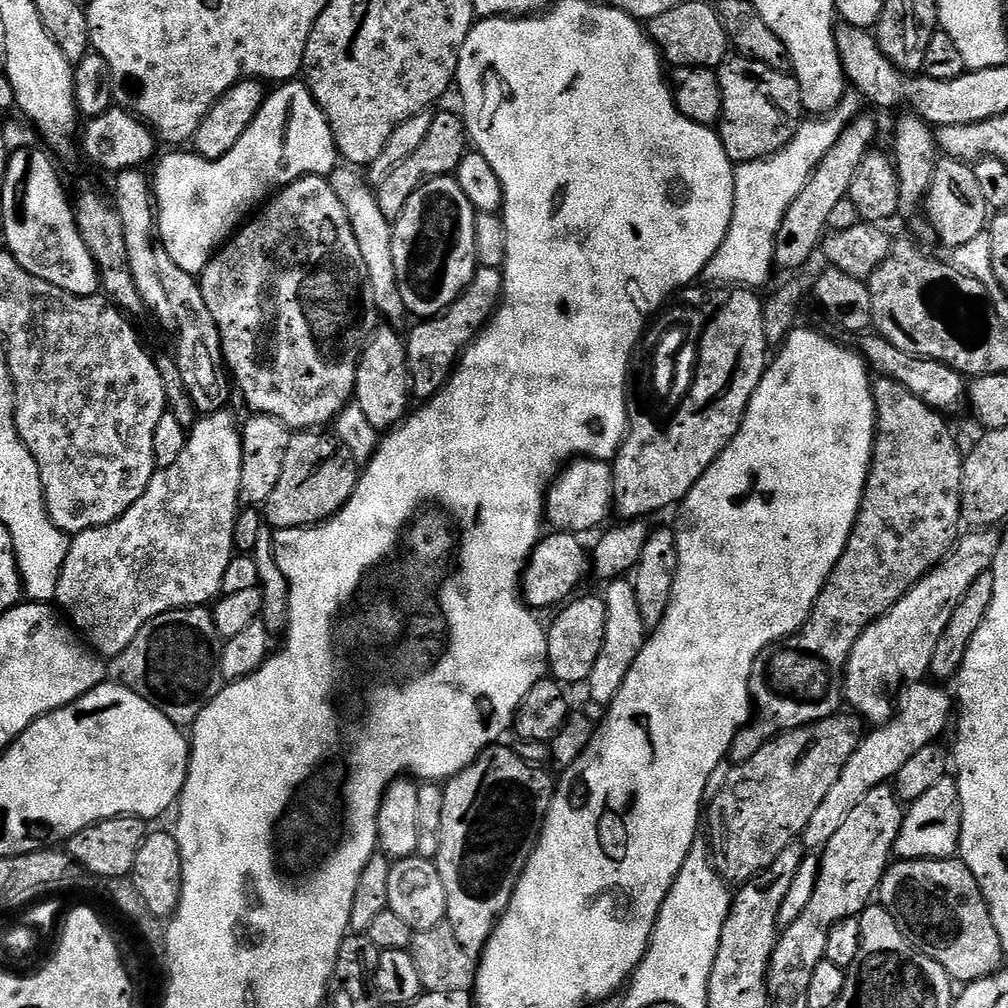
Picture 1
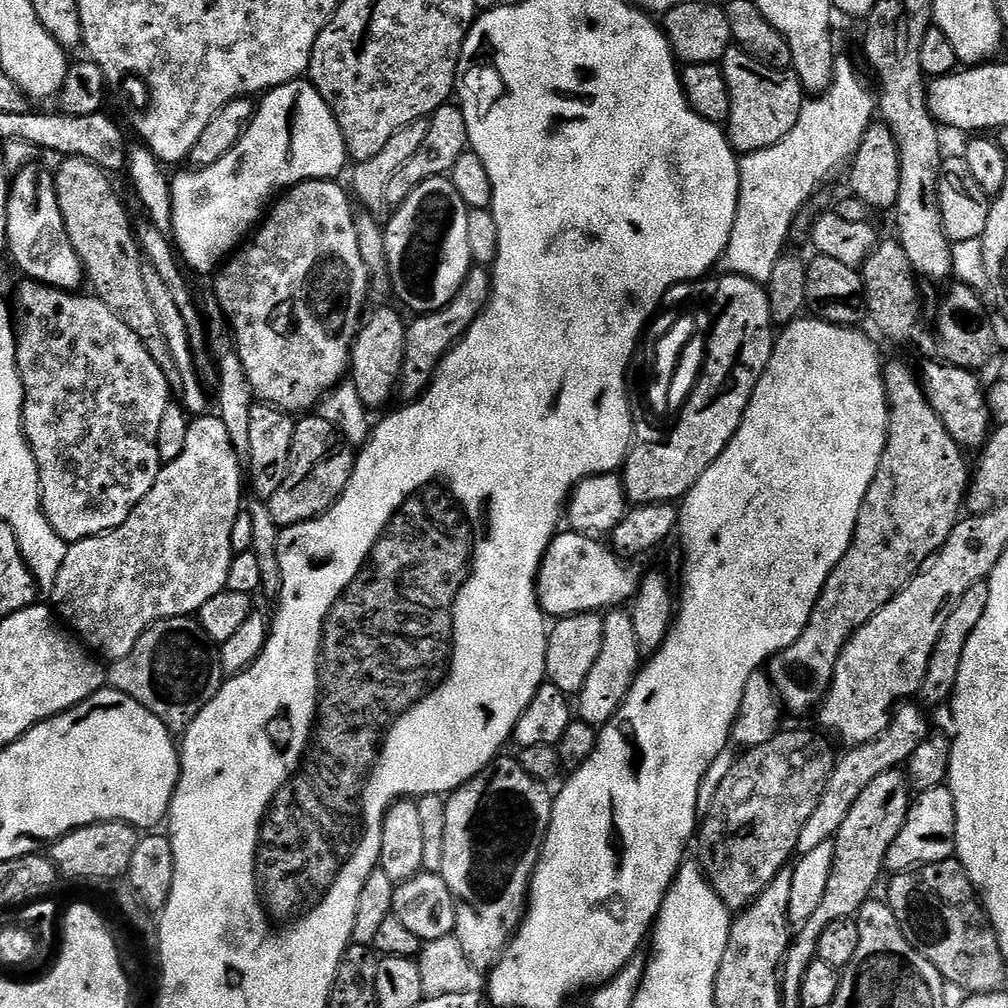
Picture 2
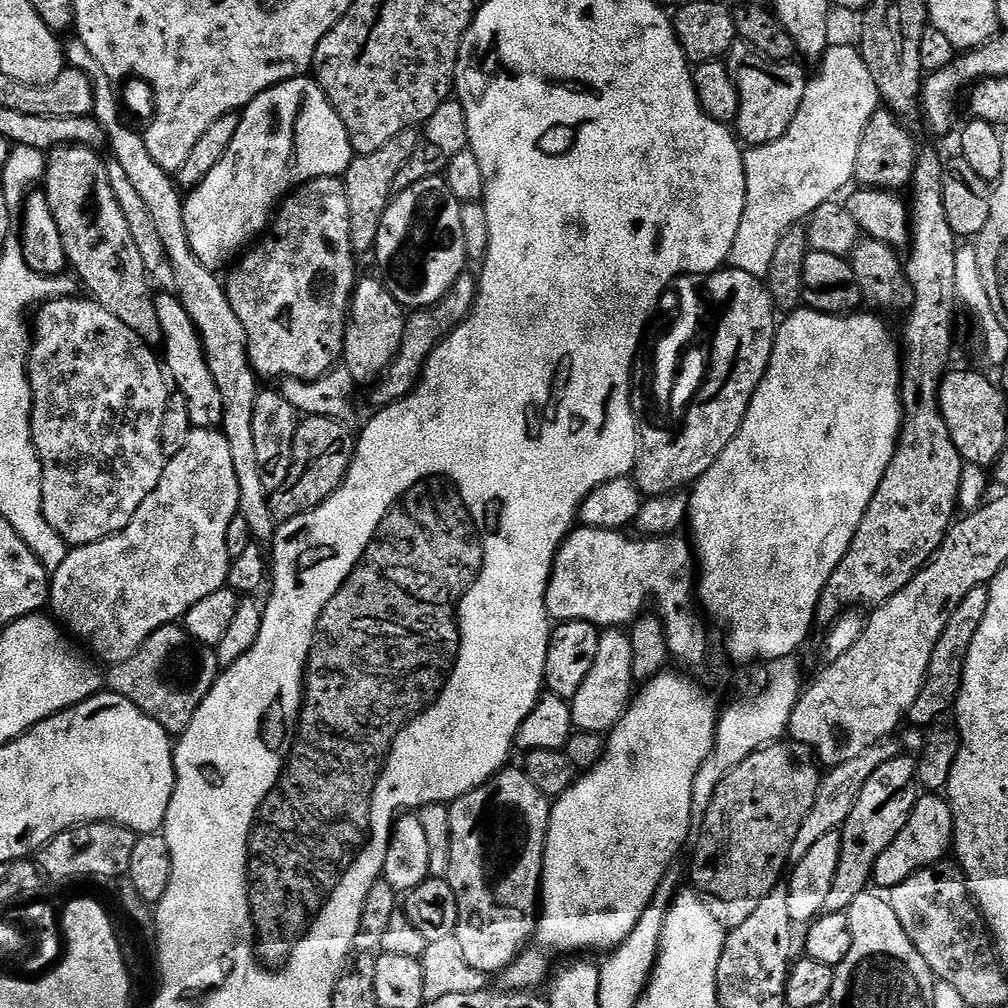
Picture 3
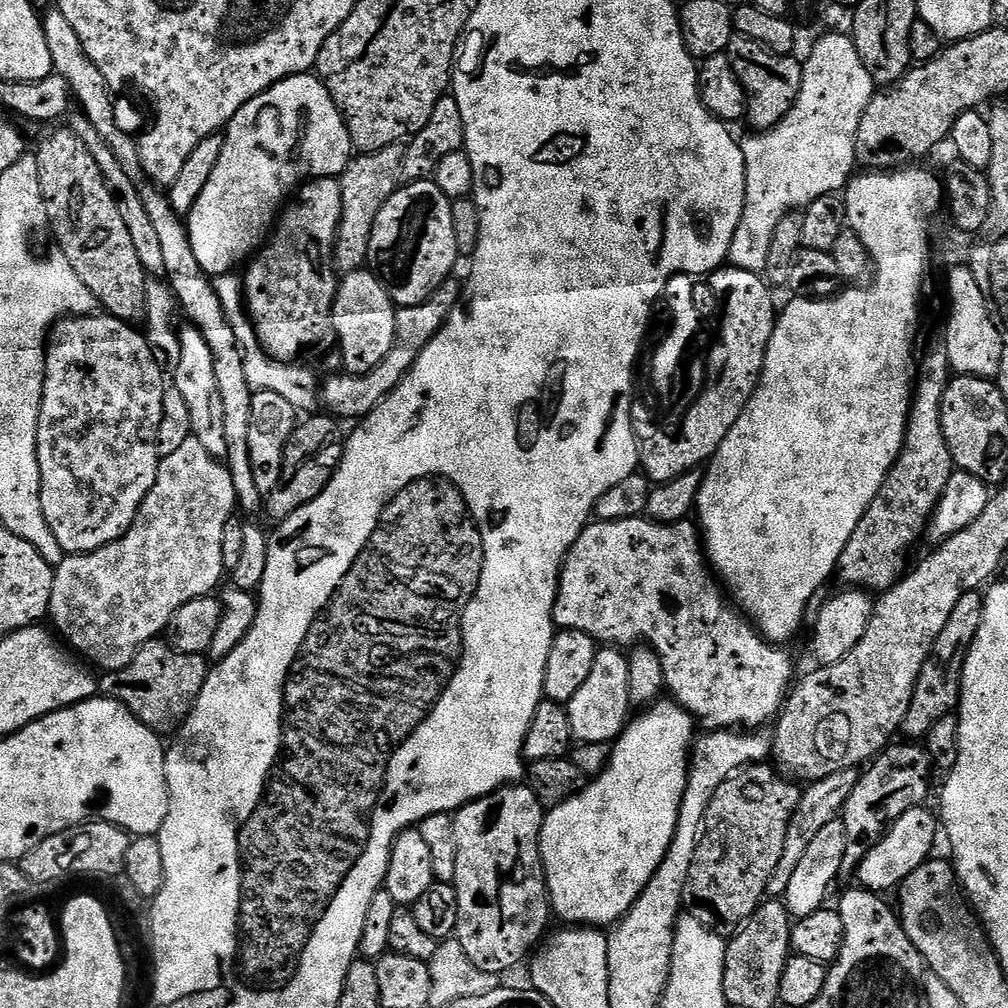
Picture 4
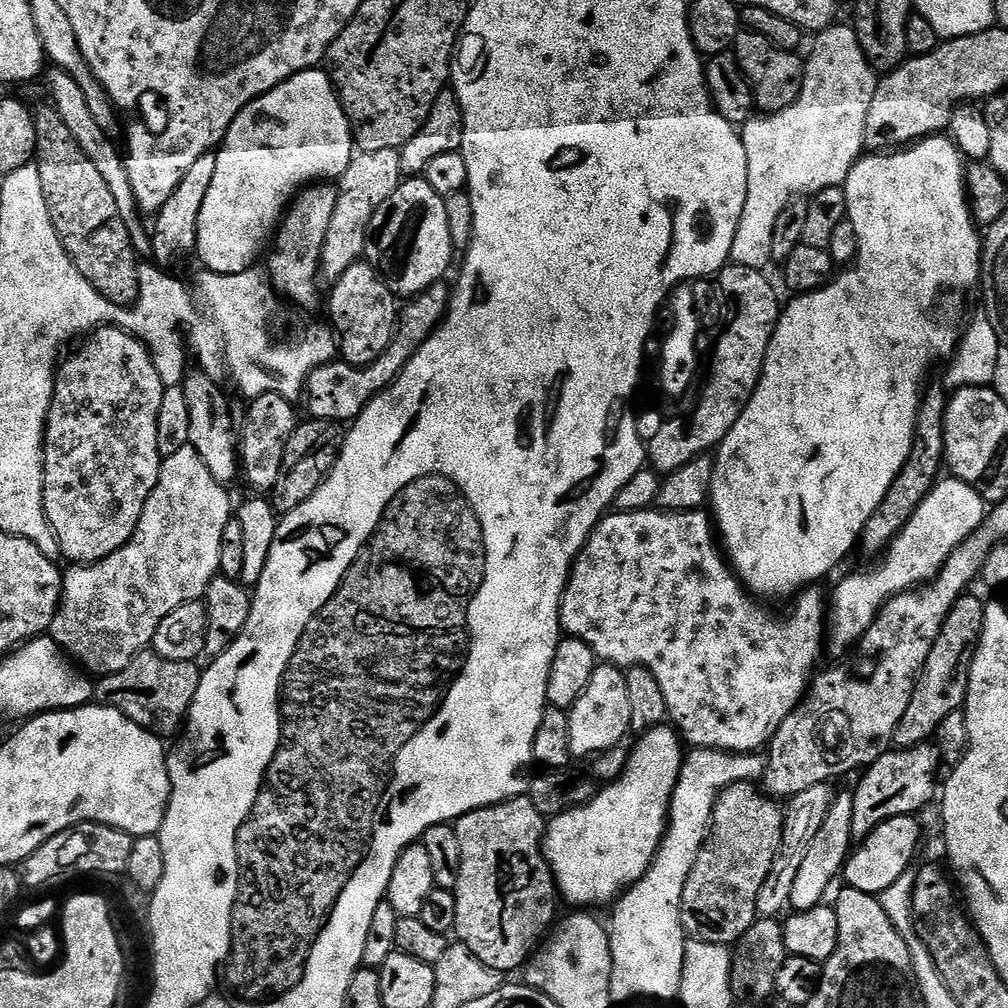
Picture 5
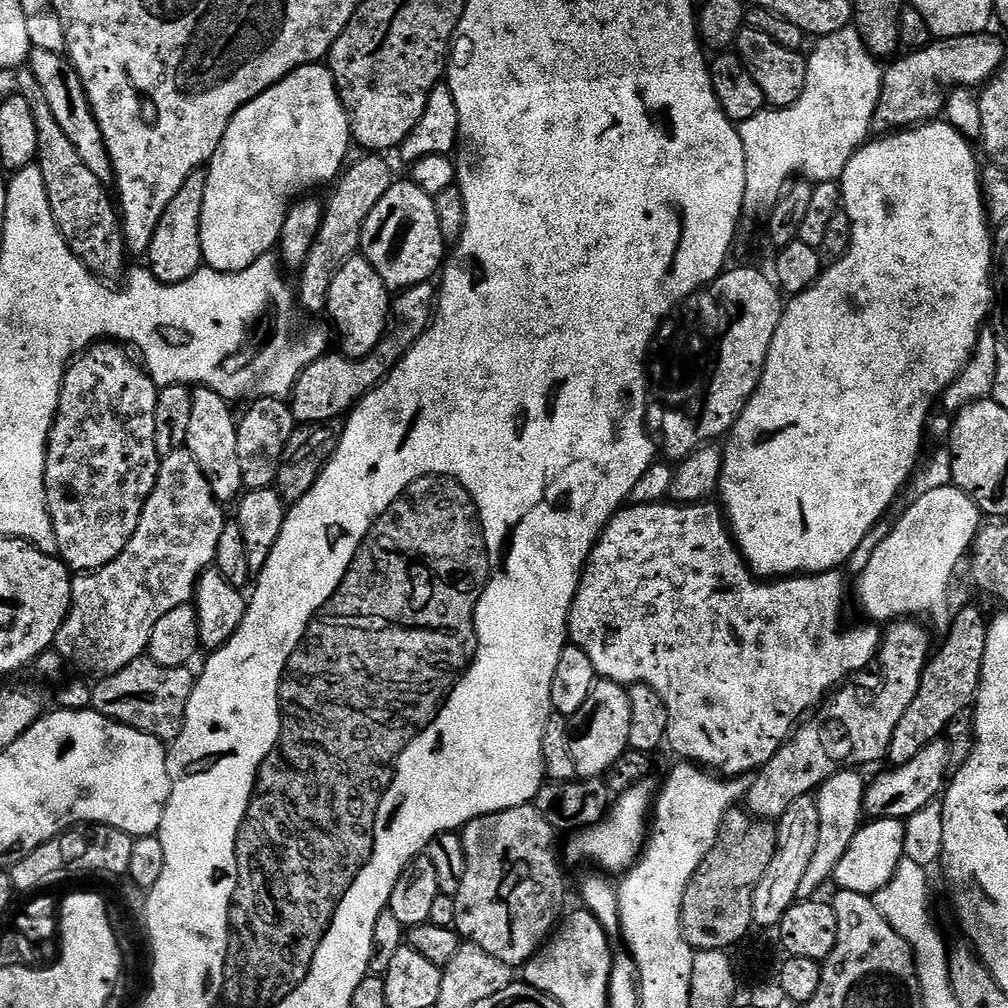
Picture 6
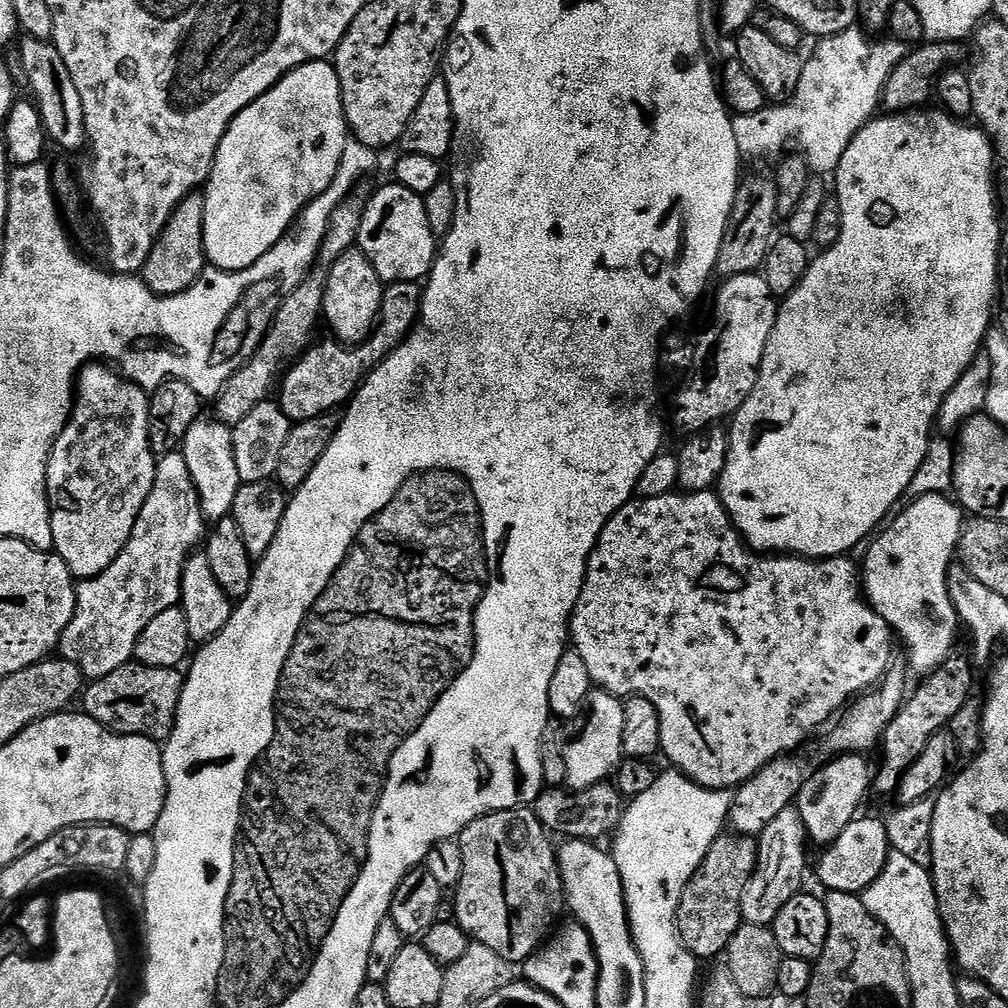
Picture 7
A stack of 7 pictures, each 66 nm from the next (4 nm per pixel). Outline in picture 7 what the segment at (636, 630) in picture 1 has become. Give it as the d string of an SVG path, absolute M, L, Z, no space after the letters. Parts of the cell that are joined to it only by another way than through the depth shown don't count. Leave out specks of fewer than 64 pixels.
M596 690L589 696L586 708L584 725L581 726L576 741L569 748L563 749L568 780L577 780L577 785L580 786L607 781L626 759L622 742L622 730L626 726L624 700L611 692Z

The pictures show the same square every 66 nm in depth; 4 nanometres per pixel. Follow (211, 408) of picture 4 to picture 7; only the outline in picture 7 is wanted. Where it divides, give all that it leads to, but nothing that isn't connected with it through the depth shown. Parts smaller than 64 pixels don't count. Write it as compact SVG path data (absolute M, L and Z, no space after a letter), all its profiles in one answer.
M201 418L194 422L194 426L190 426L182 445L182 451L200 494L200 505L204 510L205 521L219 522L231 517L234 498L238 498L241 483L238 462L234 462L232 428L219 419L211 419Z

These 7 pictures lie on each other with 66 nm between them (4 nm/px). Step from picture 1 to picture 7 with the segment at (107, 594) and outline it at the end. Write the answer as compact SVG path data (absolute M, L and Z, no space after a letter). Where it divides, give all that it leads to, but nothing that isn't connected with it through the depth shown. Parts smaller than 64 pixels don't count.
M177 450L159 457L156 466L156 477L154 478L154 486L152 487L152 493L150 498L146 502L146 506L142 510L142 514L138 518L136 523L136 529L132 531L132 537L130 542L122 550L122 554L114 561L108 568L107 572L101 574L101 576L95 576L92 580L81 580L76 586L76 610L74 612L74 618L70 622L70 626L66 628L60 639L60 647L58 649L59 655L65 660L74 662L80 667L81 672L89 681L101 680L106 678L110 674L114 674L114 670L118 670L123 664L129 663L135 657L136 643L138 638L142 634L142 630L146 630L146 626L150 626L150 622L154 622L154 618L158 618L158 614L162 614L166 610L177 607L180 603L180 587L182 586L182 580L184 578L184 565L188 563L188 559L197 551L196 548L205 543L206 540L206 521L204 518L204 510L200 505L200 494L196 489L194 478L190 474L190 466L186 464L186 458L183 451Z

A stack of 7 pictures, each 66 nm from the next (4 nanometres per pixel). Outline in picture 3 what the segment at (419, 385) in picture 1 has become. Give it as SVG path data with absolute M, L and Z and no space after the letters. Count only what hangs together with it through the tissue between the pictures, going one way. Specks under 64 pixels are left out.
M466 270L437 304L413 311L405 319L402 346L398 354L384 375L371 385L373 409L389 408L394 402L404 400L412 393L421 374L424 373L424 364L430 358L430 354L472 313L472 308L476 305L477 287L477 277L473 273L471 276L471 271Z

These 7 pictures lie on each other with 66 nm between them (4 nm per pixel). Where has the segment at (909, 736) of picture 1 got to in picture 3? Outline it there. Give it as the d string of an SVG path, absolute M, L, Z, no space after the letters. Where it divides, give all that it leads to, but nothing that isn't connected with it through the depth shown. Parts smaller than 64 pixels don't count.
M889 738L876 744L870 750L866 750L866 754L858 754L858 758L854 758L850 762L835 765L829 771L832 773L829 776L827 773L821 779L818 798L814 798L814 806L810 806L810 814L806 814L806 818L802 821L802 826L798 829L798 835L794 837L791 854L793 861L806 858L806 853L809 852L810 846L814 846L814 842L818 842L818 838L843 829L854 802L860 796L860 791L866 782L866 778L870 778L870 774L874 774L874 770L878 770L878 766L882 766L882 762L890 762L890 758L898 755L898 748L896 748L894 741L895 739Z

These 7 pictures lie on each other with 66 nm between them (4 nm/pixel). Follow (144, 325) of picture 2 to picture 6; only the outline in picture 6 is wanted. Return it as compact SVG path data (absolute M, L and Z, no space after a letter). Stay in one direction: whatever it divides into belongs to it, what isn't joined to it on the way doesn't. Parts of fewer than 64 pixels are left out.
M24 65L15 69L13 76L16 94L29 104L34 122L37 123L38 166L42 170L43 181L46 182L47 197L50 198L51 210L59 232L66 238L71 252L91 272L101 279L112 282L112 279L125 273L128 251L124 241L123 225L111 193L97 175L87 169L78 155L78 150L74 149L74 144L55 121L54 114L47 104L46 94L43 93L38 78L34 77L32 68Z

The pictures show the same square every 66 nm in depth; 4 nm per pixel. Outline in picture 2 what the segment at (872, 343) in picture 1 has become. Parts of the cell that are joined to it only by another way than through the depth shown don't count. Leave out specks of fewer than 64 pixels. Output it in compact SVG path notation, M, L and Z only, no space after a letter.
M947 362L935 363L926 365L922 371L924 396L930 402L934 414L942 418L942 426L946 426L950 438L954 438L961 449L983 449L994 428L985 385L980 385L980 380L976 377L979 375L973 369L959 368Z

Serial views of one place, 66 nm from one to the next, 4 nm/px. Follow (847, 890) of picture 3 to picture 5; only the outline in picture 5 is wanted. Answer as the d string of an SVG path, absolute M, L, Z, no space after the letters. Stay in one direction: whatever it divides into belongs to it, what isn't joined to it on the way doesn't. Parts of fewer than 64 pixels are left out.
M932 742L919 744L913 748L896 748L883 752L873 764L869 764L867 768L863 769L862 775L859 777L861 780L857 782L856 788L854 787L852 792L852 801L854 802L853 841L865 840L882 822L886 822L890 818L919 813L919 808L926 807L935 796L937 799L938 780L936 784L936 771L939 768L942 768L940 751Z

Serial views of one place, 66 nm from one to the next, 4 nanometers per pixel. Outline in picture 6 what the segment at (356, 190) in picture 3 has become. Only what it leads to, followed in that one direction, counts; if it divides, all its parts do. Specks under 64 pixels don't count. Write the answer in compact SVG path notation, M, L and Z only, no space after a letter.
M364 154L361 160L354 164L349 163L343 174L335 181L331 189L332 198L324 204L324 217L314 246L303 268L298 272L300 304L306 311L323 313L327 309L330 282L334 282L334 274L338 274L338 270L351 256L360 252L362 226L366 226L366 218L370 218L370 210L374 210L374 206L382 202L386 190L390 190L394 182L392 168L384 160L387 159L380 154Z

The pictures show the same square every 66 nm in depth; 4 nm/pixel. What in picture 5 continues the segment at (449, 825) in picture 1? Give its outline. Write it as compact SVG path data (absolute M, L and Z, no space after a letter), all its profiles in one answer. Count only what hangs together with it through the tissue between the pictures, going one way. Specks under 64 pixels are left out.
M525 794L474 810L455 821L454 827L462 846L462 866L454 889L458 902L455 939L465 944L478 962L490 966L490 970L511 974L515 968L523 969L558 916L556 880L544 857L546 817L534 806L531 795Z

